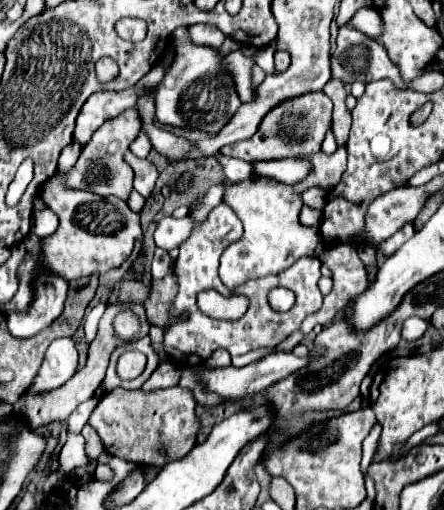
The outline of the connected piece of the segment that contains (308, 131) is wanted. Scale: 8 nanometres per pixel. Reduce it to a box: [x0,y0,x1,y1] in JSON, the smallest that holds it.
[220,91,332,163]

